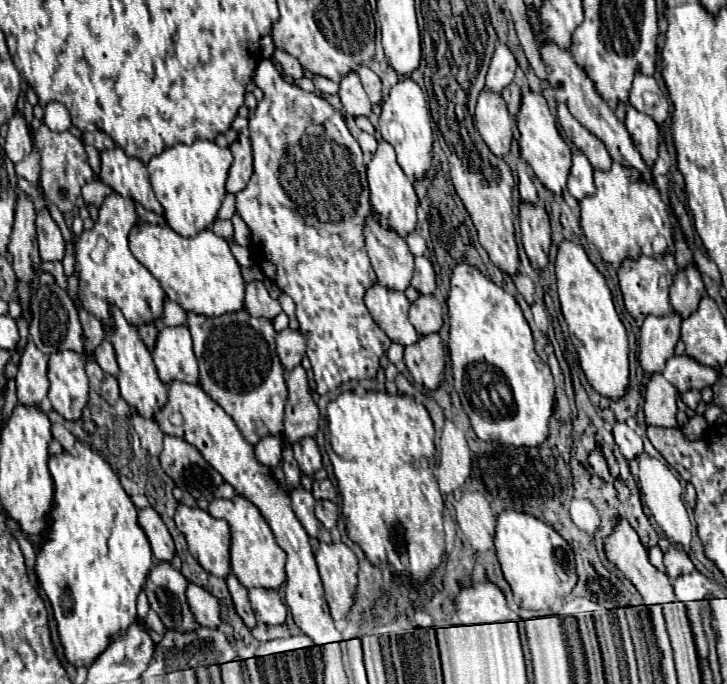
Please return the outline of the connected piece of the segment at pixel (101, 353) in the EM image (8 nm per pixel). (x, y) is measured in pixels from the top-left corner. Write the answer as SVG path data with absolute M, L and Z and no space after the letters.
M103 339L103 343L95 349L95 357L97 357L97 363L101 365L101 369L105 373L111 373L111 375L117 375L119 373L115 349L113 349L113 345L111 345L109 339Z

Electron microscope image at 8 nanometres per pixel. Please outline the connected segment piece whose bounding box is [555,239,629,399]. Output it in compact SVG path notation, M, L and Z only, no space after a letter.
M567 239L559 245L555 271L557 271L557 291L561 301L561 313L571 331L571 341L577 353L581 353L579 363L581 363L581 369L585 371L587 381L593 385L595 391L599 391L605 397L617 399L619 395L625 395L625 389L629 385L627 331L615 311L613 297L603 275L589 261L583 247Z

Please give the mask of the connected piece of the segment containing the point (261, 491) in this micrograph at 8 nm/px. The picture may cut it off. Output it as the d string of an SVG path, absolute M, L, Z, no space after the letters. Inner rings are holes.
M173 381L169 385L169 403L155 415L155 421L167 435L181 437L195 445L205 461L217 469L223 479L235 487L235 491L243 497L247 497L251 503L257 505L265 521L269 523L279 547L287 553L287 585L285 585L285 603L289 605L295 625L313 639L315 645L327 645L333 641L341 641L341 633L335 629L335 623L329 615L329 605L323 595L323 585L321 577L315 565L315 557L309 545L309 535L297 521L293 509L291 509L291 499L289 493L279 485L275 479L273 471L265 465L261 465L255 457L253 445L241 435L239 427L235 421L199 387L199 385L189 385L181 381ZM179 411L183 415L183 425L173 425L171 423L171 413Z

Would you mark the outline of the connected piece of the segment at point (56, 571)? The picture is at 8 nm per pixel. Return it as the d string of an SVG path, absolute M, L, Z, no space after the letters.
M75 441L75 455L67 451L63 451L61 455L51 455L49 471L55 481L57 505L51 511L53 523L37 551L35 567L43 591L51 601L53 617L57 621L57 631L67 661L75 667L91 665L97 655L109 645L115 633L123 633L131 623L137 621L135 603L153 565L153 553L151 545L147 545L147 535L137 521L137 507L125 493L115 469L87 443Z

